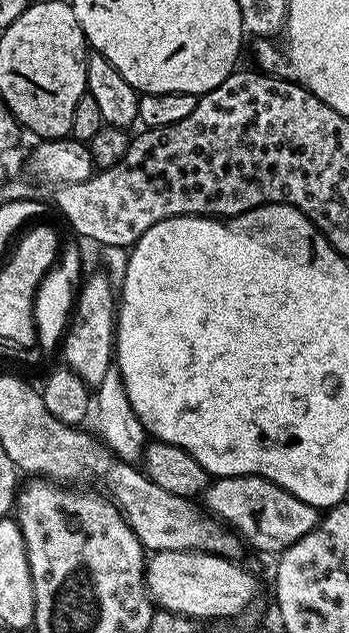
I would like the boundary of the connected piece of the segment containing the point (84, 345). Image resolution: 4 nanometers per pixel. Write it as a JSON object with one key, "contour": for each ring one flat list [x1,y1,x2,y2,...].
{"contour":[[97,272,89,276,80,285,75,296,71,319,63,337,64,363,87,386,95,386,107,378,107,370,115,364,115,329,117,326,117,306,115,284,103,273]]}

